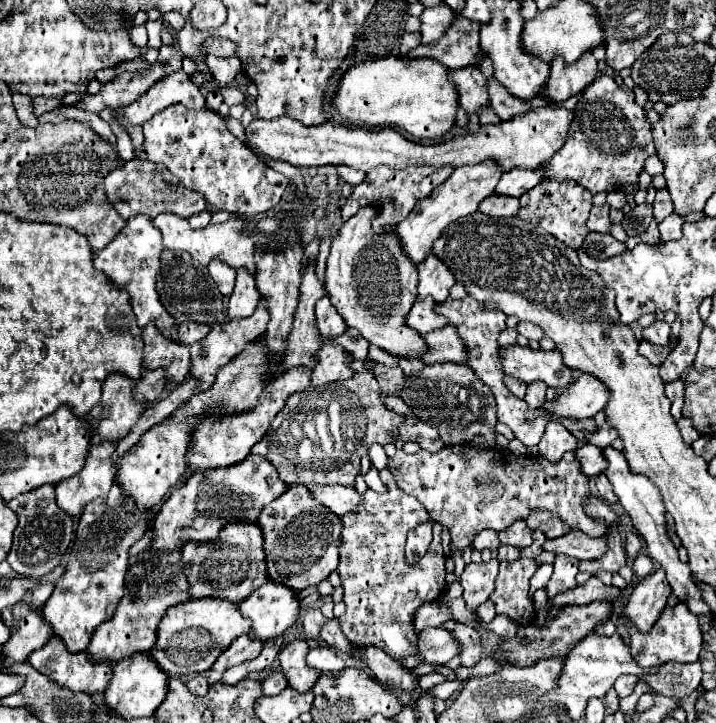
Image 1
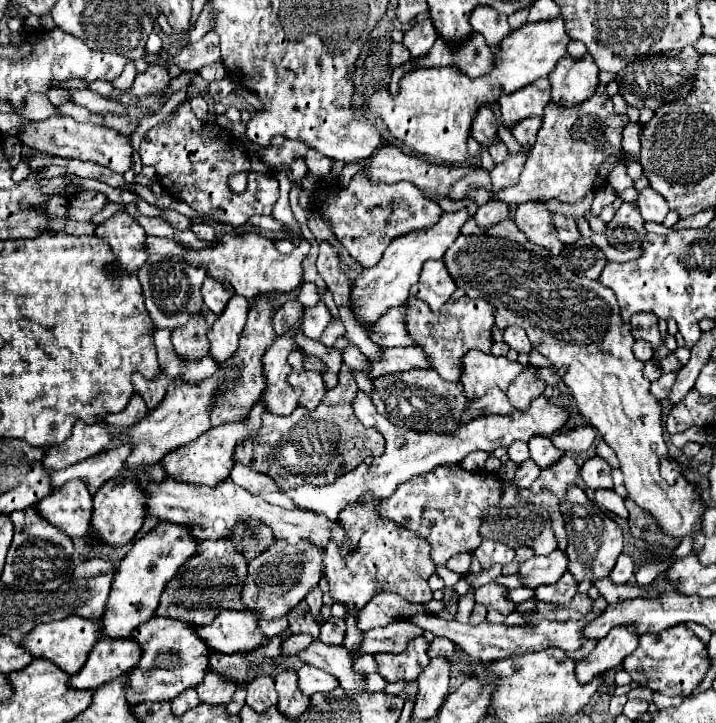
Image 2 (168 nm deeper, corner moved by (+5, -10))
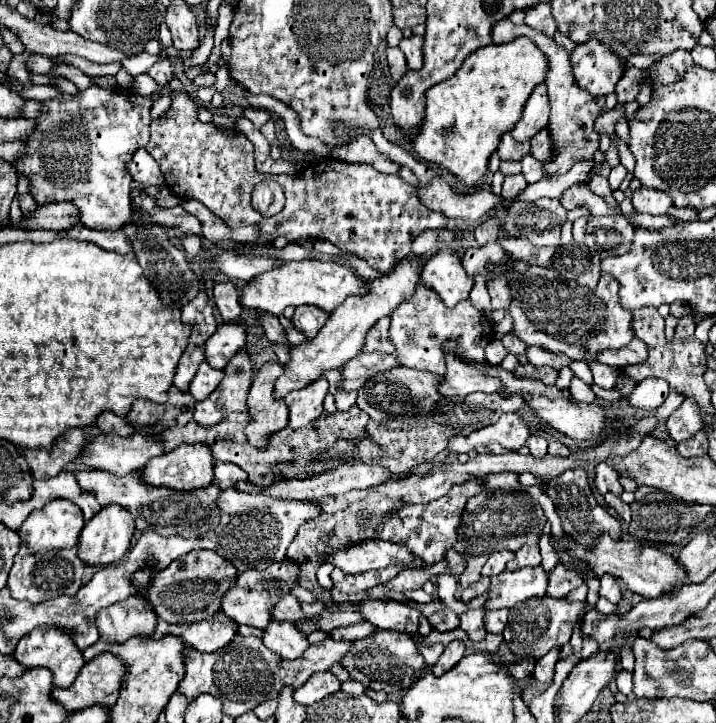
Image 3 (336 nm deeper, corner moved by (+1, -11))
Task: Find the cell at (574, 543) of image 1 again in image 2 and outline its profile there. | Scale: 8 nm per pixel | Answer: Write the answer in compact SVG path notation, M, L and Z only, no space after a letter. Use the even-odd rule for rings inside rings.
M555 549L547 557L531 557L519 567L521 585L527 589L537 589L539 585L555 583L567 571L567 555Z

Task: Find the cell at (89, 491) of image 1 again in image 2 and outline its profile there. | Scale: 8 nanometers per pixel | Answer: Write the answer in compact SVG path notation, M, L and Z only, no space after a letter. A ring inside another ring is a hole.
M69 481L61 489L55 489L53 495L47 495L47 499L41 499L35 507L35 511L51 525L61 529L65 535L71 539L75 537L85 537L89 531L91 523L91 513L93 513L93 499L91 493L87 491L87 485L83 481Z

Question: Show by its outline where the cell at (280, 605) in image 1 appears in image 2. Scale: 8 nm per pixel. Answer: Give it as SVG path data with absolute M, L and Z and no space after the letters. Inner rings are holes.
M223 611L221 615L217 615L217 619L207 625L207 627L199 627L197 631L199 639L203 639L207 643L207 647L211 651L217 653L243 653L243 651L253 651L261 645L263 635L257 629L257 617L251 611Z

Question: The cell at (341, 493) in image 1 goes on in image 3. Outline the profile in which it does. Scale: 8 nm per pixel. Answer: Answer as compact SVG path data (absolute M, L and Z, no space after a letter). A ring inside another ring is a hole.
M217 462L215 464L215 482L219 482L223 490L227 490L227 488L235 488L237 482L249 482L249 476L237 464Z

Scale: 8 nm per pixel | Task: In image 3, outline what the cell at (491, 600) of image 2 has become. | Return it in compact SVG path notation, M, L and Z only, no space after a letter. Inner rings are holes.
M507 608L489 610L485 614L485 628L487 628L487 632L501 634L505 630L505 626L507 626L507 616L509 616L509 610Z

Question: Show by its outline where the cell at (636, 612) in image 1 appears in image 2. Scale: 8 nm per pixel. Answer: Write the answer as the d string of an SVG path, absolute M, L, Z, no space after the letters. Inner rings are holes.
M617 627L611 629L609 635L601 641L597 641L597 647L581 661L575 663L575 675L579 683L589 683L595 675L603 675L623 663L623 659L635 651L639 637L633 633L633 629Z

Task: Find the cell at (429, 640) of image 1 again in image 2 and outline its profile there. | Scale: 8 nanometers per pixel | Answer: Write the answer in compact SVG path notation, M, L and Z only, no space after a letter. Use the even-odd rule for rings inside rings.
M423 637L411 639L407 649L403 653L379 653L375 655L377 661L377 673L387 681L415 681L419 673L427 667L429 643Z

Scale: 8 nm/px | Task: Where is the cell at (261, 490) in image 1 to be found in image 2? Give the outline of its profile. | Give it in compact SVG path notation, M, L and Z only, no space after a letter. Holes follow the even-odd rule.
M159 523L153 531L135 541L113 577L107 607L101 617L101 639L129 639L135 627L155 617L155 607L159 605L163 587L195 553L195 549L197 541L193 541L187 527L175 523Z

